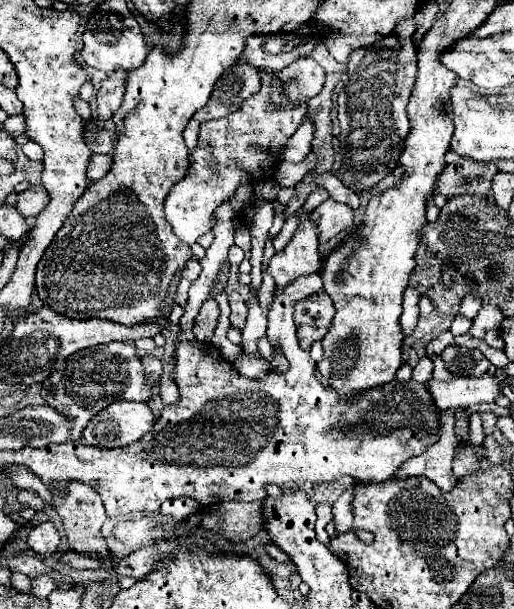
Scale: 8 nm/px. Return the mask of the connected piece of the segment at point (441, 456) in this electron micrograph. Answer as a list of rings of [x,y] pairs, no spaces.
[[[454,411],[440,413],[440,439],[418,457],[412,457],[400,465],[392,479],[406,479],[414,475],[430,477],[442,491],[450,491],[456,485],[452,475],[452,459],[458,439],[454,435]]]

